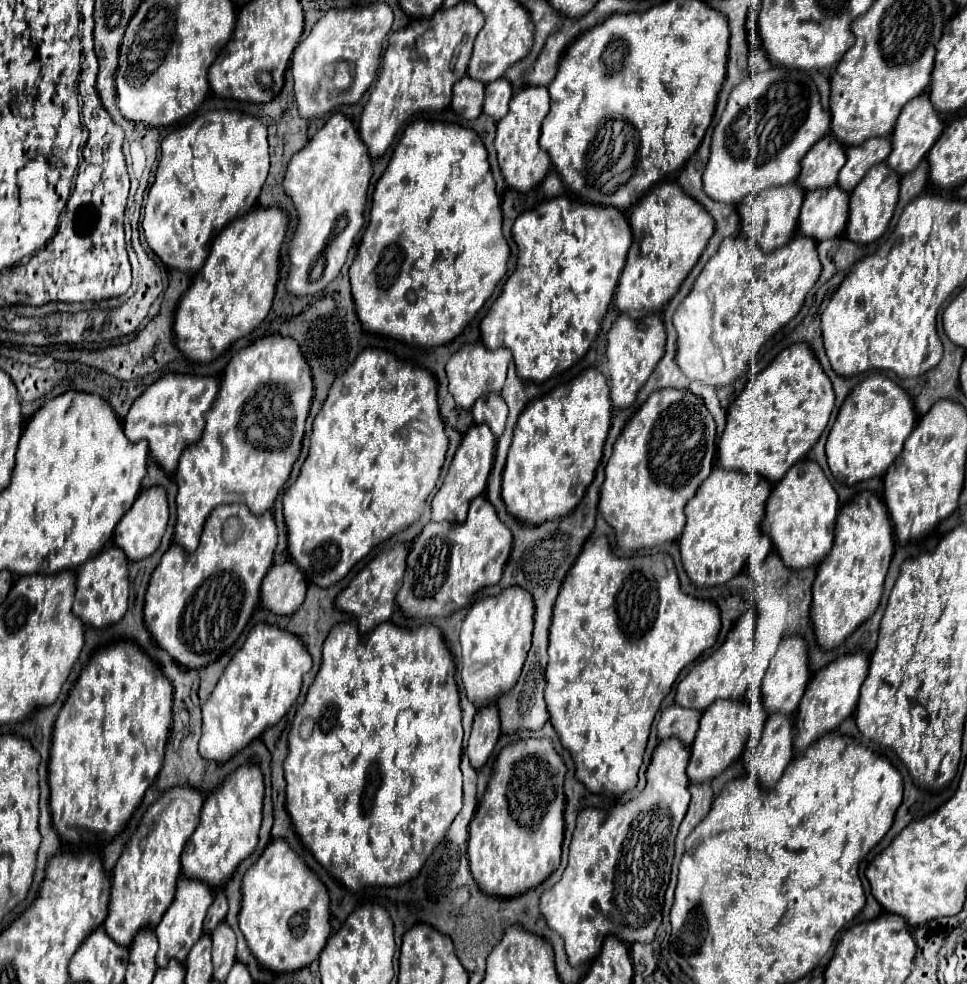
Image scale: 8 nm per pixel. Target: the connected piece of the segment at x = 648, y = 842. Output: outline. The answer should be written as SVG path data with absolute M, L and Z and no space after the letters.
M665 739L657 745L651 765L647 767L647 785L639 797L627 801L625 805L617 803L609 811L587 807L577 817L577 827L571 839L569 865L563 871L561 879L551 891L541 895L541 915L549 929L557 931L563 937L567 961L571 967L581 965L599 955L601 943L605 937L615 935L617 939L631 941L637 939L651 943L659 925L663 911L663 897L669 885L675 835L685 817L689 805L689 777L687 777L689 749L677 739Z

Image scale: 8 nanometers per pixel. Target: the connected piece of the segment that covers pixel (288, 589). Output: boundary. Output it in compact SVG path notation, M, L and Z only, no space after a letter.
M293 561L273 565L261 583L261 605L275 615L293 615L305 601L305 591L307 581Z

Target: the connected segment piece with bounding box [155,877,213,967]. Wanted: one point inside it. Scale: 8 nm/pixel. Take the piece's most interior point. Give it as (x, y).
(182, 925)

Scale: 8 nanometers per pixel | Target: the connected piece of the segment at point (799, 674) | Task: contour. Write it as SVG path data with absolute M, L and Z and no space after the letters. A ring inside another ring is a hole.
M789 637L783 639L777 653L773 655L769 669L763 679L763 707L769 713L781 713L781 715L793 715L797 711L797 705L805 693L805 687L809 683L809 665L807 665L807 649L805 641L801 637Z

